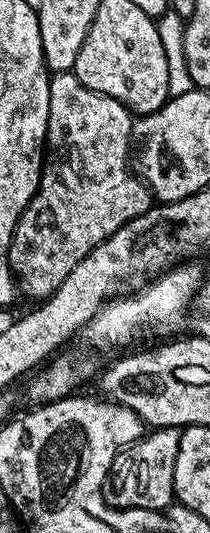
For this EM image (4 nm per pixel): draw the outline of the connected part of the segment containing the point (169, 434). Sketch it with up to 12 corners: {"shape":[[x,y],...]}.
{"shape":[[178,428],[119,451],[102,491],[112,507],[175,501]]}

